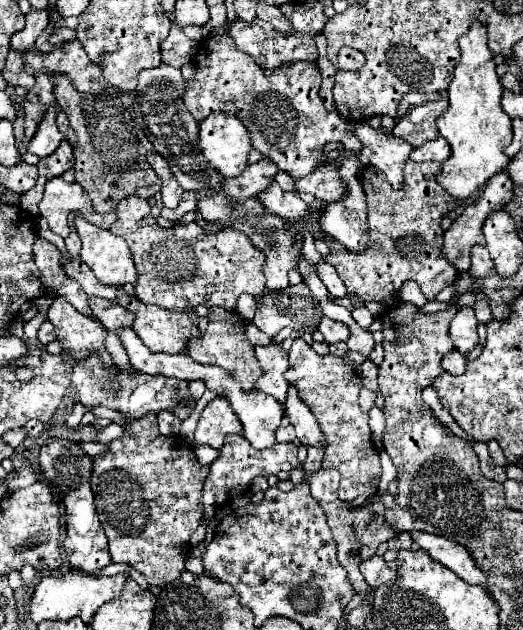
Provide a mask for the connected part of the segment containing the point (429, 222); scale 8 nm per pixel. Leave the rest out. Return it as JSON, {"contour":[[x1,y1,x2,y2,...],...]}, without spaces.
{"contour":[[408,160,408,164,414,164,414,168,406,168,406,180,404,180,402,188,398,189,392,188,384,173,373,166,364,166,362,172,360,172,360,184,364,188,366,202,368,202,368,226,370,226,370,242,368,242,366,250,350,252,336,238,332,238,324,232,318,232,318,236,330,248,328,256,324,256,324,260,336,268,338,276,346,284,348,294,356,294,366,302,368,300,384,302,384,298,396,296,400,286,408,280,416,282,422,288,422,292,428,300,434,300,436,294,440,290,444,290,446,286,450,286,454,282,456,274,458,274,452,268,452,264,440,254,440,246,442,246,440,218,446,216,448,210,454,210,460,202,452,202,452,198,448,198,448,194,444,194,444,190,440,190,440,186,436,186,434,176,436,176,436,170,440,170,438,162,420,162,420,164,416,164,416,162]]}

